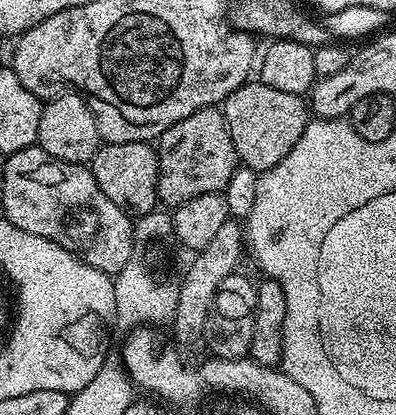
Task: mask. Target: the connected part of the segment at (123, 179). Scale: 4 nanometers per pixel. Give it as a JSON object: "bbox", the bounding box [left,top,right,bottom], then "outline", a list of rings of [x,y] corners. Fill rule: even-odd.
{"bbox":[88,142,159,216],"outline":[[[107,142],[99,145],[88,169],[94,173],[100,192],[125,214],[141,216],[152,213],[159,205],[158,152],[150,142]]]}

